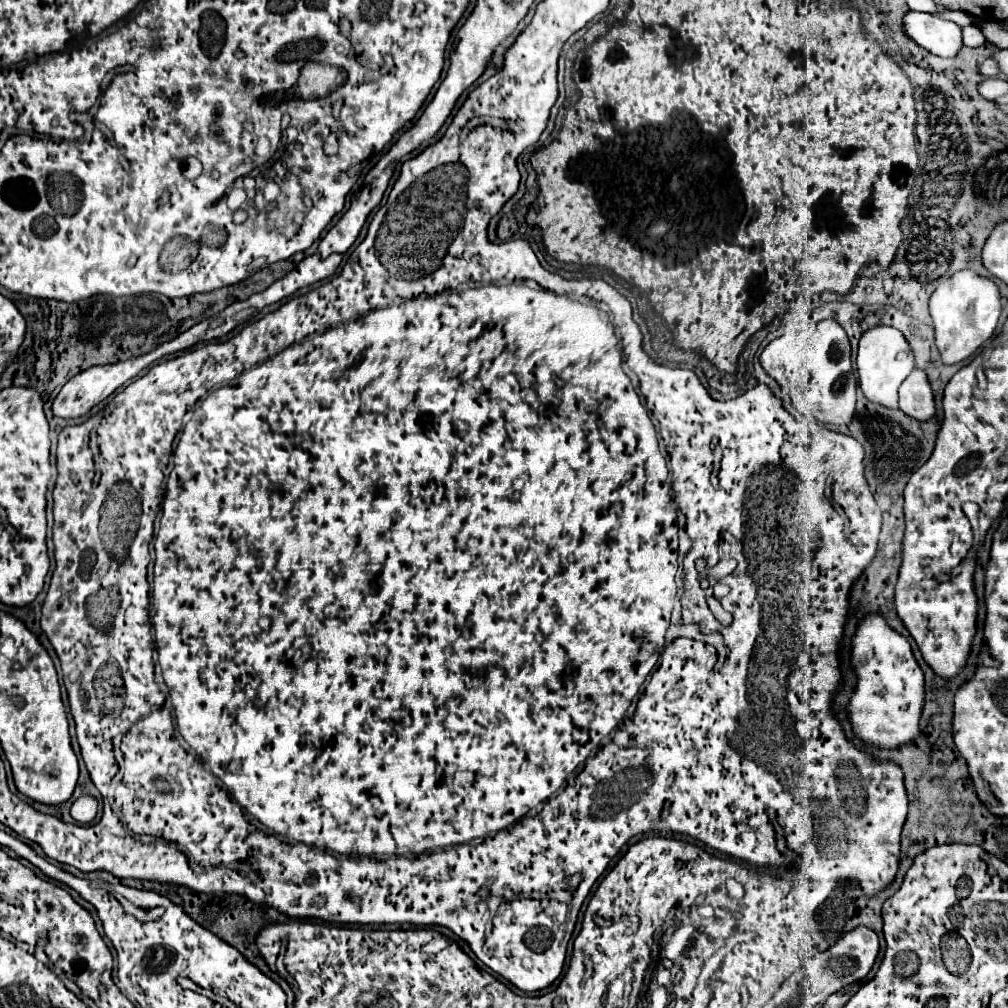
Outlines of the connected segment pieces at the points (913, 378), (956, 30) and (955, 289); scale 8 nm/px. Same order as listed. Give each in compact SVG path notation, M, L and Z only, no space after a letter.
M913 368L905 378L899 388L899 408L915 420L929 420L935 414L935 396L925 370Z
M909 12L903 18L903 30L911 40L915 40L919 46L927 48L937 56L955 58L963 48L961 26L951 20L943 20L935 14Z
M963 268L937 286L929 300L929 310L943 362L955 364L971 356L985 340L991 338L1001 316L1001 294L991 278L983 278L975 270Z

